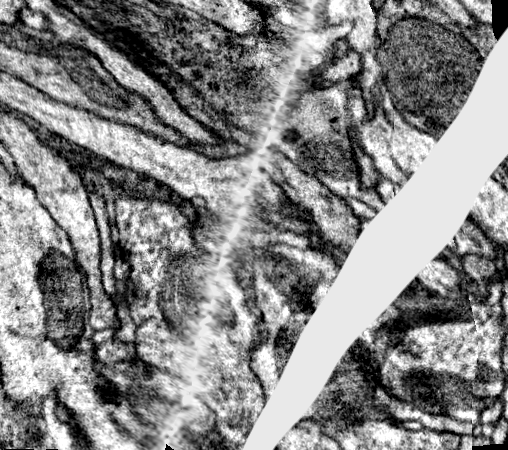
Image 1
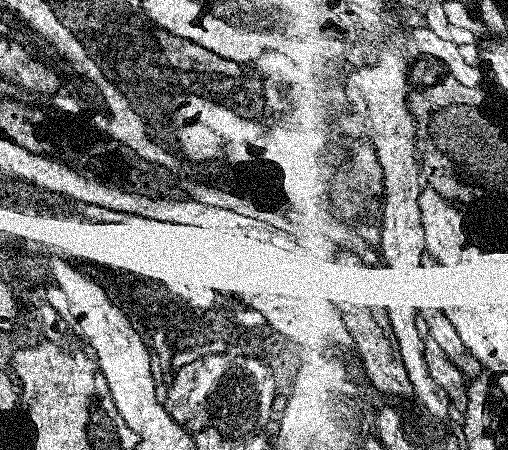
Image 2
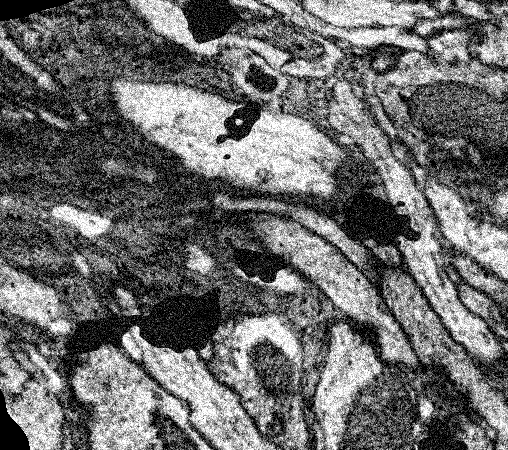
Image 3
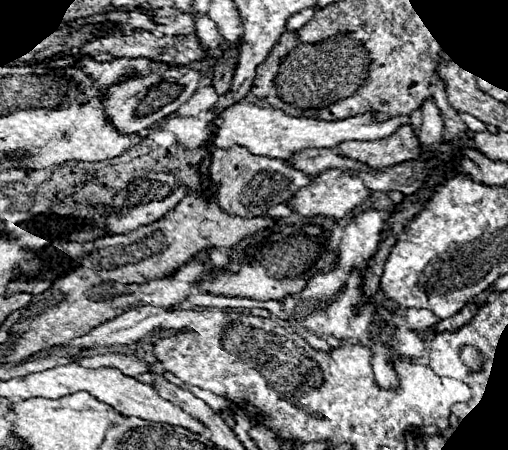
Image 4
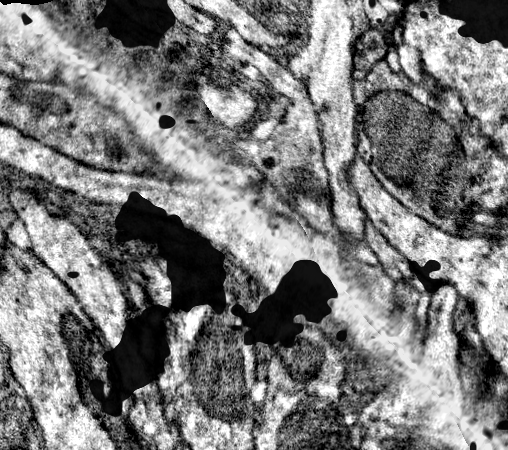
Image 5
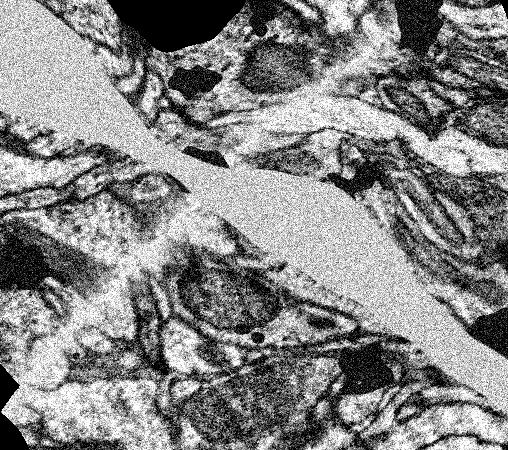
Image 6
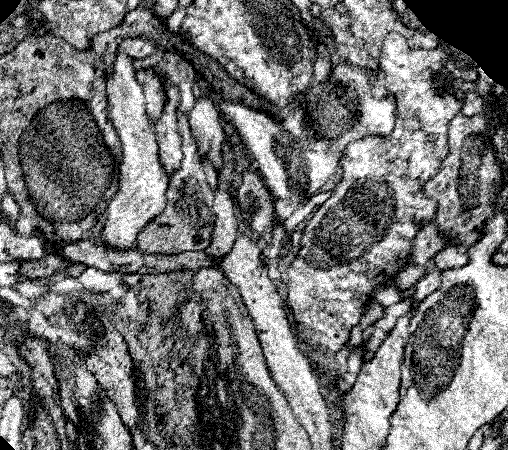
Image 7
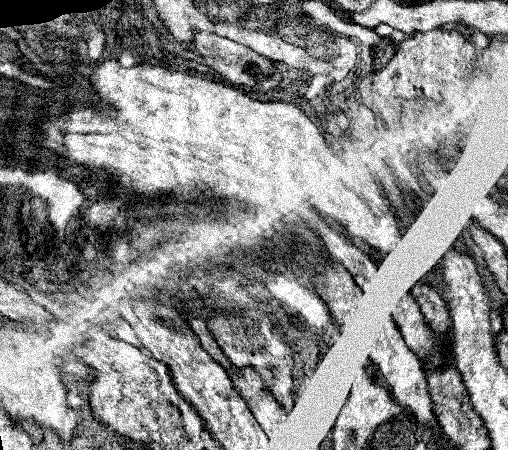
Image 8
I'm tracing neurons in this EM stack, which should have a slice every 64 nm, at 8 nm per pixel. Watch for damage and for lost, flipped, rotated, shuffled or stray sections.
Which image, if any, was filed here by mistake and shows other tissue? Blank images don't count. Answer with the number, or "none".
none

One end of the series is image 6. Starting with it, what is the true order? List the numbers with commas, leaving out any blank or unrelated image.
6, 4, 7, 1, 5, 2, 3, 8

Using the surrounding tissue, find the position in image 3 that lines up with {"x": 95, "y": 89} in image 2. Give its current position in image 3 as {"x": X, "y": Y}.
{"x": 72, "y": 105}

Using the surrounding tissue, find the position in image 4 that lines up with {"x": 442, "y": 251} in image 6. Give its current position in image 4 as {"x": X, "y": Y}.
{"x": 112, "y": 240}

